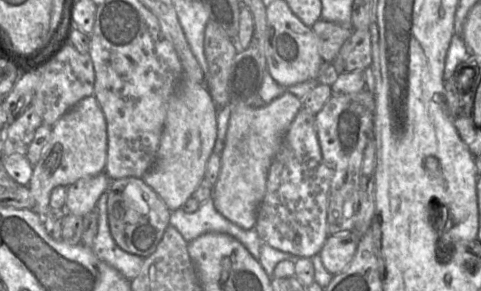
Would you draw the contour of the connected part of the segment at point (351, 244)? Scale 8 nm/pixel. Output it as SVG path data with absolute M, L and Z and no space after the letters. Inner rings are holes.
M353 231L330 234L320 251L322 263L332 275L343 272L351 263L360 240Z

